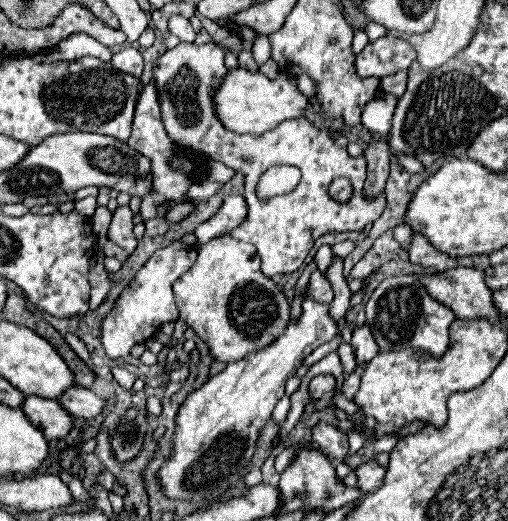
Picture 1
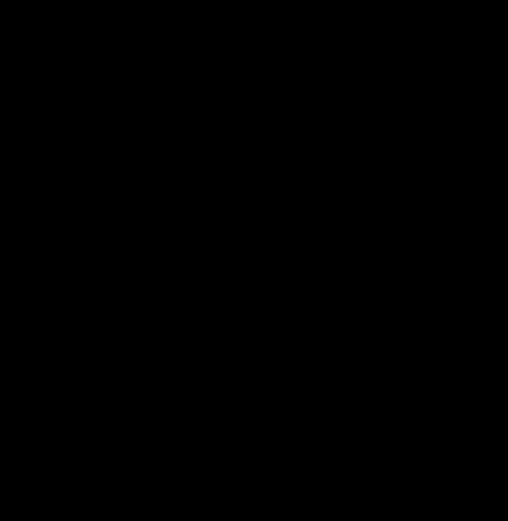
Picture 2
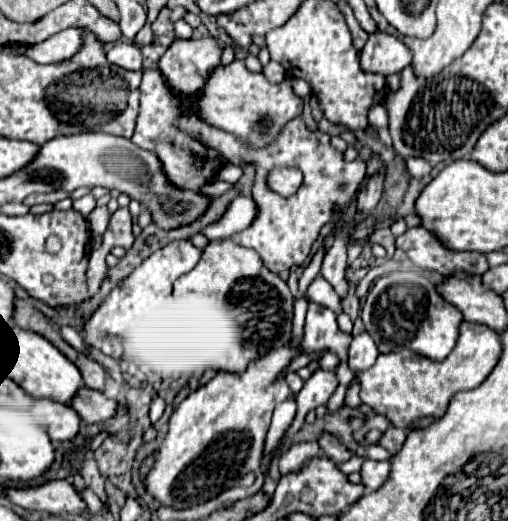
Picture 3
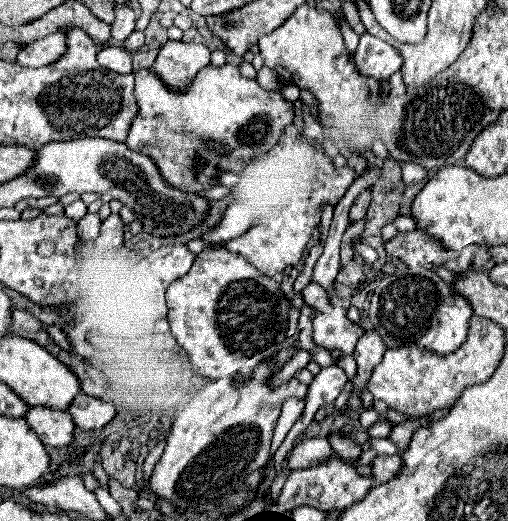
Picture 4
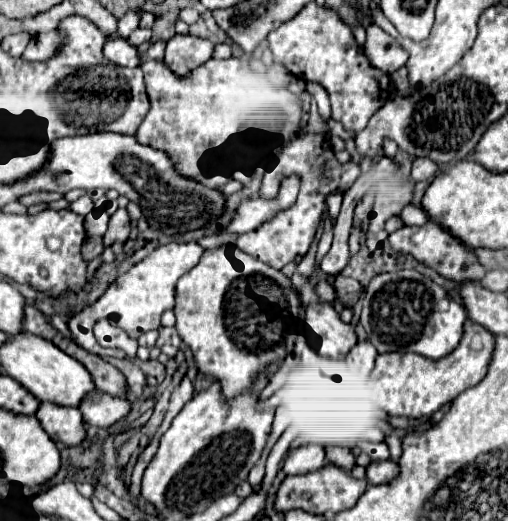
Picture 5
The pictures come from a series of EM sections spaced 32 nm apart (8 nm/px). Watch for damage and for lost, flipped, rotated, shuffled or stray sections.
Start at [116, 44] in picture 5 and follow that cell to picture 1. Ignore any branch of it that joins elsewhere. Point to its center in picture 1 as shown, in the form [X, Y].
[129, 59]

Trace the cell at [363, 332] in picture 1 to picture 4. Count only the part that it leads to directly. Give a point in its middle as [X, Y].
[369, 353]

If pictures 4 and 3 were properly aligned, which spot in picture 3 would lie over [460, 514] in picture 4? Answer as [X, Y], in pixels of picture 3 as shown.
[452, 519]

